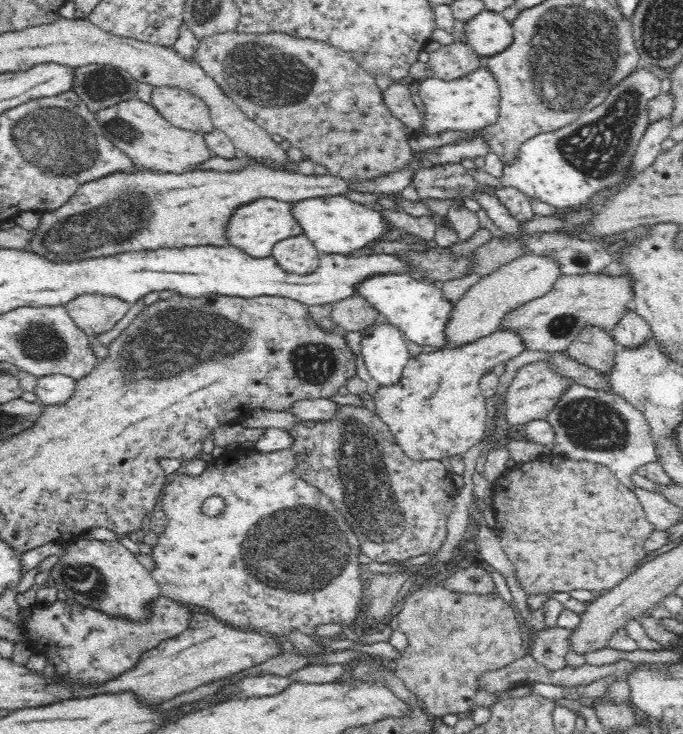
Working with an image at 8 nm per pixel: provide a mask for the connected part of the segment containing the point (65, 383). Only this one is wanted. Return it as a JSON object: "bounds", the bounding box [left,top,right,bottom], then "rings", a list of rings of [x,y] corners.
{"bounds":[35,374,76,405],"rings":[[[63,374],[38,377],[35,394],[38,401],[47,405],[63,405],[76,390],[76,381]]]}

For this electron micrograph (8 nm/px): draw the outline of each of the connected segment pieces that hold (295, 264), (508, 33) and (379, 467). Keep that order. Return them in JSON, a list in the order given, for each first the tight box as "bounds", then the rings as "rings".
[{"bounds":[272,234,321,274],"rings":[[[304,234],[285,238],[275,244],[272,256],[286,272],[292,274],[310,274],[321,261],[319,250]]]},{"bounds":[462,9,514,58],"rings":[[[486,9],[465,24],[465,29],[462,41],[483,58],[503,53],[513,41],[514,29],[508,20]]]},{"bounds":[289,406,459,564],"rings":[[[341,406],[333,419],[326,422],[302,421],[289,433],[295,441],[290,448],[304,459],[295,466],[294,473],[332,499],[334,507],[346,517],[358,536],[361,552],[374,563],[390,564],[436,553],[446,542],[446,524],[455,509],[454,499],[459,491],[452,474],[441,461],[420,462],[406,456],[390,428],[376,413],[367,407]]]}]

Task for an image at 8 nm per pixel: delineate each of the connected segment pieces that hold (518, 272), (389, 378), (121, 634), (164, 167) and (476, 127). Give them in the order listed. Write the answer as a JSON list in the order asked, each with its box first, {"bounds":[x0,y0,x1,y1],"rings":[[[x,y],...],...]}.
[{"bounds":[446,253,560,347],"rings":[[[530,253],[521,254],[482,277],[464,293],[460,300],[455,302],[450,315],[451,319],[447,322],[446,347],[460,347],[496,332],[510,311],[544,296],[552,290],[553,284],[560,275],[560,267],[556,265],[552,257],[540,257],[540,255]]]},{"bounds":[361,321,410,386],"rings":[[[387,321],[372,325],[361,342],[361,355],[366,368],[380,386],[397,385],[401,381],[410,354],[401,330]]]},{"bounds":[25,596,191,684],"rings":[[[164,596],[153,602],[151,617],[141,623],[82,607],[70,598],[47,607],[36,602],[30,609],[25,633],[32,651],[44,654],[48,662],[56,666],[57,674],[63,674],[71,682],[79,684],[104,682],[132,668],[144,650],[154,648],[162,640],[178,636],[182,630],[186,630],[191,616],[182,603]]]},{"bounds":[94,99,213,174],"rings":[[[130,99],[96,111],[94,116],[104,134],[130,157],[136,167],[158,173],[184,174],[204,169],[203,164],[213,157],[204,135],[172,126],[150,102]]]},{"bounds":[417,66,502,135],"rings":[[[486,66],[452,81],[428,74],[421,81],[418,90],[420,92],[418,92],[417,100],[425,107],[423,125],[429,135],[444,130],[478,132],[494,124],[499,117],[500,98],[502,98],[500,85]]]}]

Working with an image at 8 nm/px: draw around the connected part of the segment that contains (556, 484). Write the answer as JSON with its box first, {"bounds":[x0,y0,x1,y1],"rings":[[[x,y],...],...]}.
{"bounds":[493,455,653,594],"rings":[[[545,455],[507,470],[493,487],[493,499],[498,519],[496,533],[527,594],[572,590],[606,592],[651,557],[644,549],[644,542],[653,531],[644,508],[635,492],[620,483],[606,466]]]}

